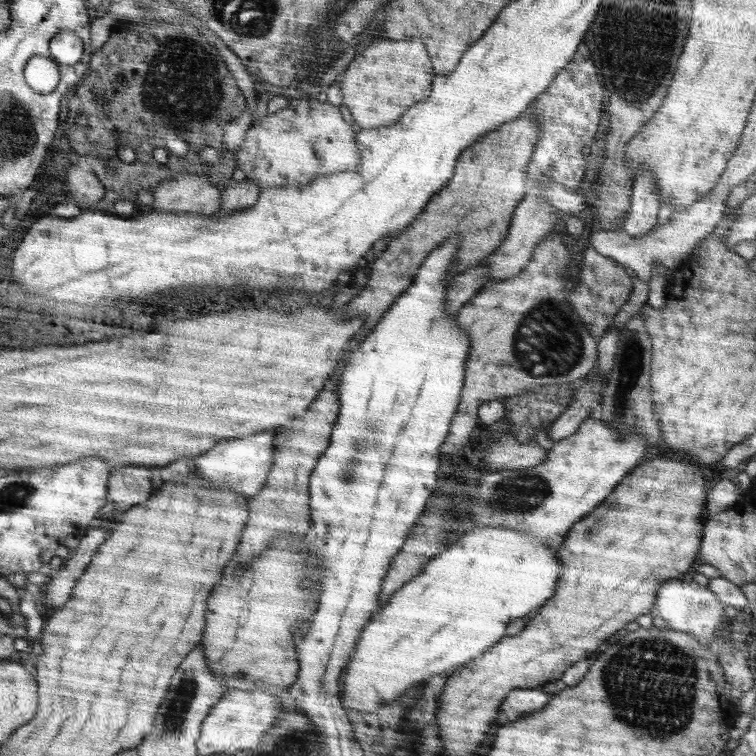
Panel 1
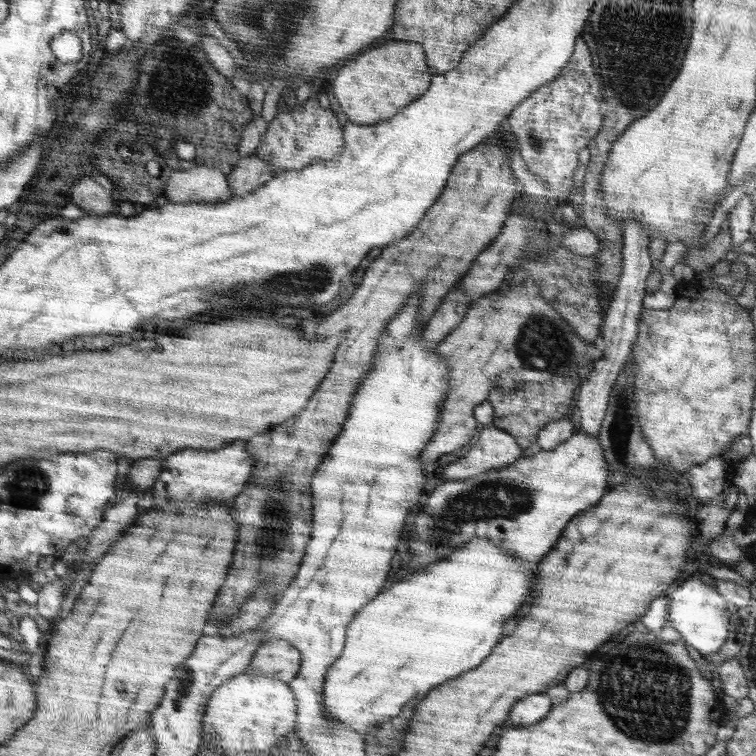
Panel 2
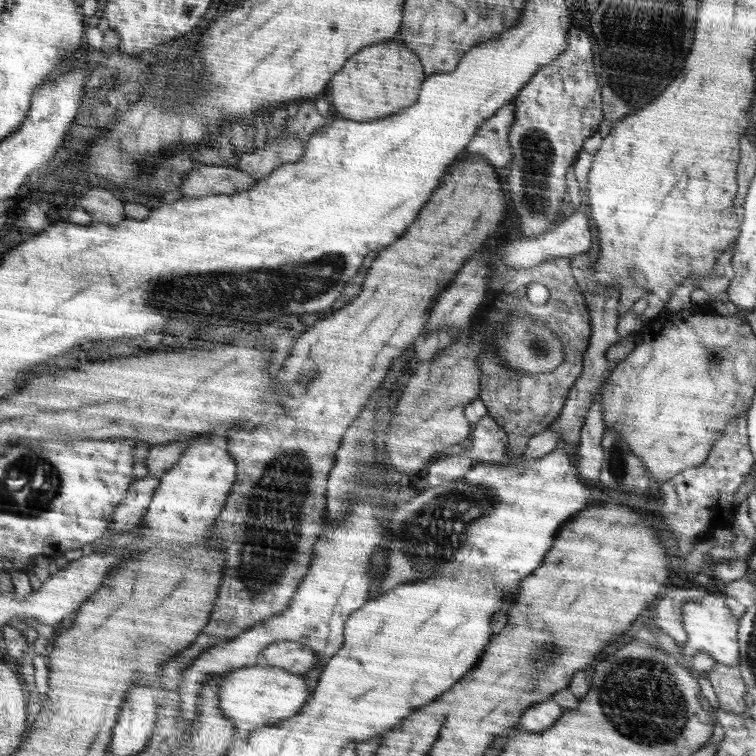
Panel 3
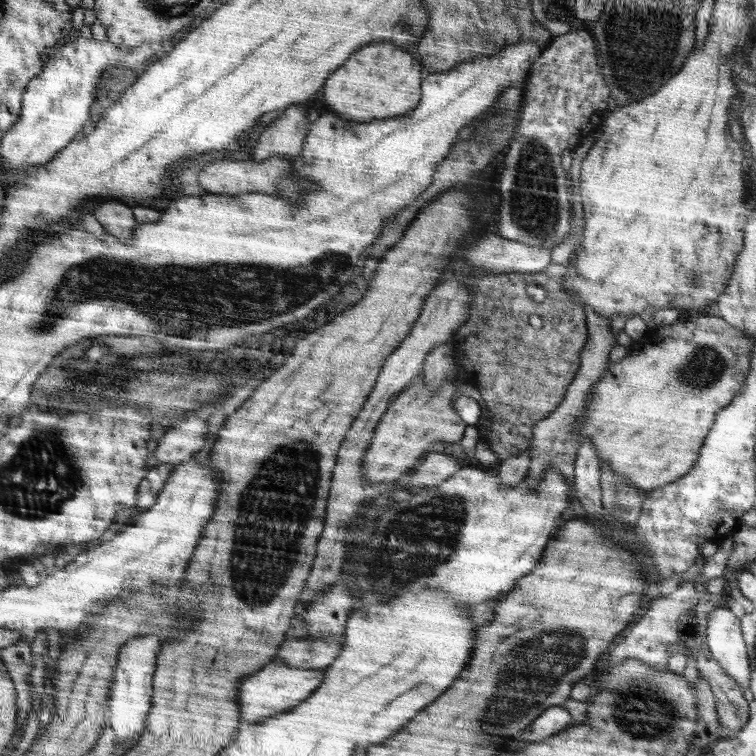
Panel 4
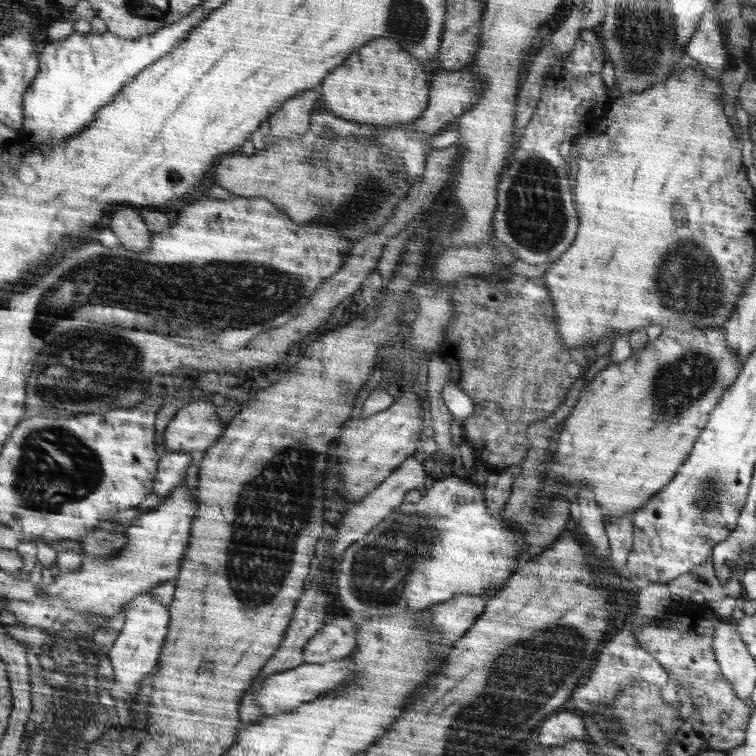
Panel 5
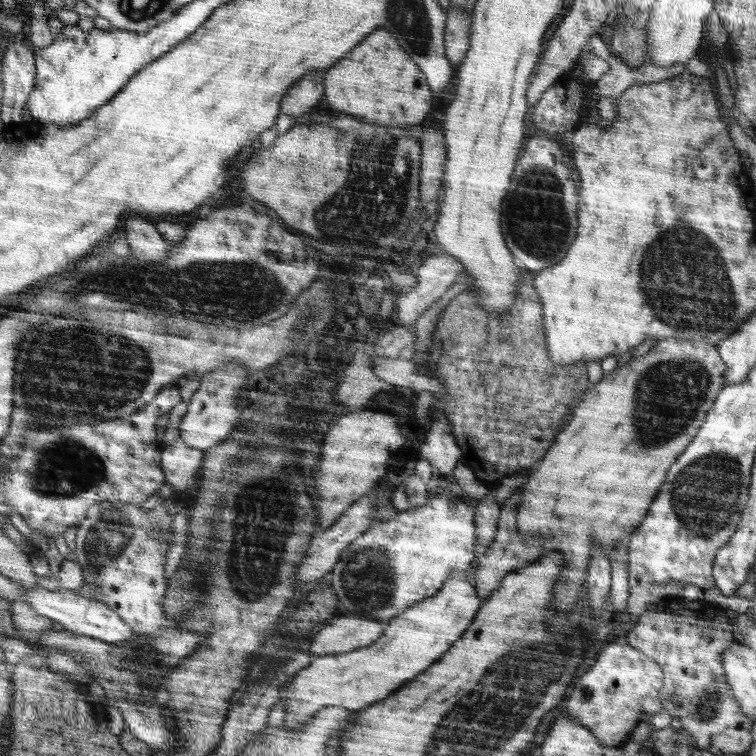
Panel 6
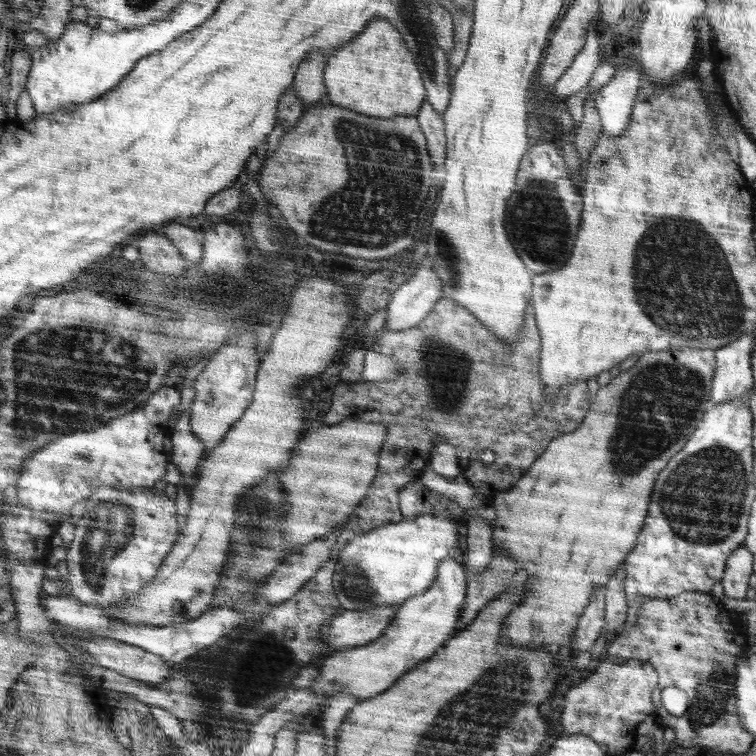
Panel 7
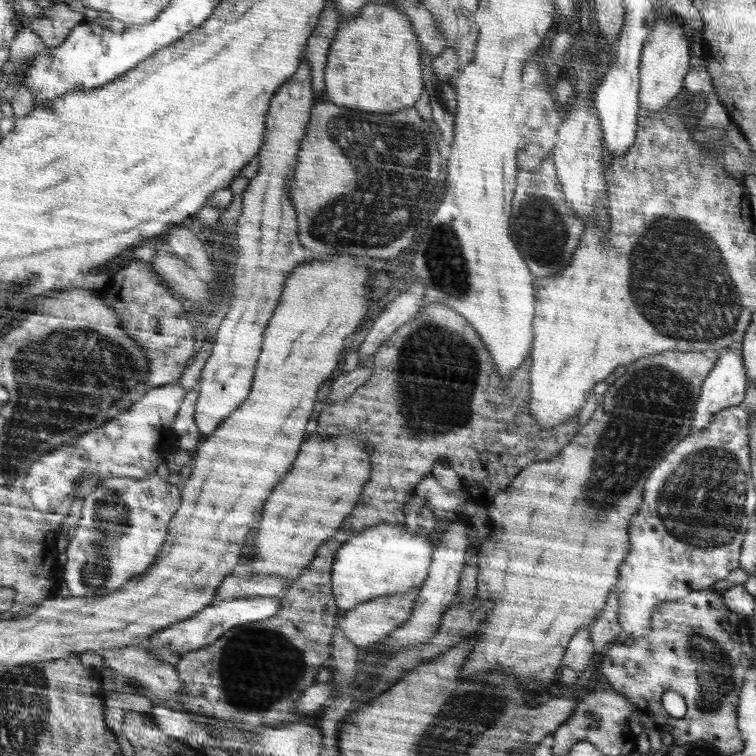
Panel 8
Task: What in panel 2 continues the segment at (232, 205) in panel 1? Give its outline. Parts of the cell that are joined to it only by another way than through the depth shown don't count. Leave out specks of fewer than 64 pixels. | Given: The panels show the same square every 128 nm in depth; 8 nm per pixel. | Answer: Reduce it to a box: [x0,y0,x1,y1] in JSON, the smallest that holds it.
[227,155,273,196]

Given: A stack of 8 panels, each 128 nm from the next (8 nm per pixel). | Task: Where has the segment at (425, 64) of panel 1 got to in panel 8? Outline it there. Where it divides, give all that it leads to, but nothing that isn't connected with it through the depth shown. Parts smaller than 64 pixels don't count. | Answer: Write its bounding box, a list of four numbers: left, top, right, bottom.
[326,3,424,112]

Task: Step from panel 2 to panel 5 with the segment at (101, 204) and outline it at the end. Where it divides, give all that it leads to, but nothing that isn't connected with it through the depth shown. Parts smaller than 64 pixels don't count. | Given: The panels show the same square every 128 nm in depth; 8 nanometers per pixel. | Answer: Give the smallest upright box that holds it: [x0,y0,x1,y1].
[110,210,152,254]

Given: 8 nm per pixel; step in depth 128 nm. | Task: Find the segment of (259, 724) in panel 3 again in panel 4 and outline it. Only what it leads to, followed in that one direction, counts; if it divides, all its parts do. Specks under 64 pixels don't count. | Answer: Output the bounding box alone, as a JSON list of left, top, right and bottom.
[238,661,325,724]

